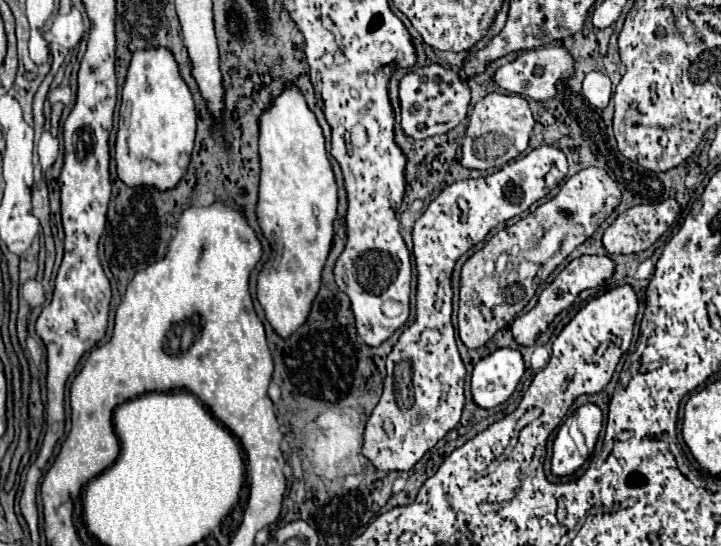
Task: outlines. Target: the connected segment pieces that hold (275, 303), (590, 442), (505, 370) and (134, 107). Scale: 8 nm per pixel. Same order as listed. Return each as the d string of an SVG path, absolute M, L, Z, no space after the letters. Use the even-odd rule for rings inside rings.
M286 86L284 94L280 94L280 98L276 98L276 102L272 102L272 106L262 114L260 118L260 198L258 198L258 208L256 208L256 214L258 214L258 222L266 234L266 238L272 242L274 250L276 250L276 268L272 274L260 274L258 276L258 302L260 306L264 308L266 312L266 320L270 322L270 326L274 328L274 332L280 336L280 338L288 338L292 336L310 316L310 310L312 310L312 302L320 290L320 282L322 282L322 268L326 264L326 258L328 258L328 252L330 252L330 246L332 246L332 236L334 236L334 228L332 228L332 222L336 218L336 206L338 206L338 198L336 198L336 180L334 180L334 174L332 174L332 166L328 162L328 154L326 154L326 148L324 148L324 136L322 136L322 130L318 126L318 120L316 116L308 110L306 102L304 102L304 96L300 94L300 90L296 90L296 86Z
M584 404L582 408L576 410L576 422L578 422L578 428L584 436L584 444L586 444L588 452L592 454L594 446L596 446L596 440L598 440L598 434L602 430L600 408L596 404Z
M500 348L482 358L472 372L472 398L478 408L490 410L506 402L524 374L524 360L518 350Z
M164 46L136 50L132 54L116 134L118 176L128 186L150 184L158 190L174 188L184 176L196 132L196 108L192 92L178 72L178 62Z

